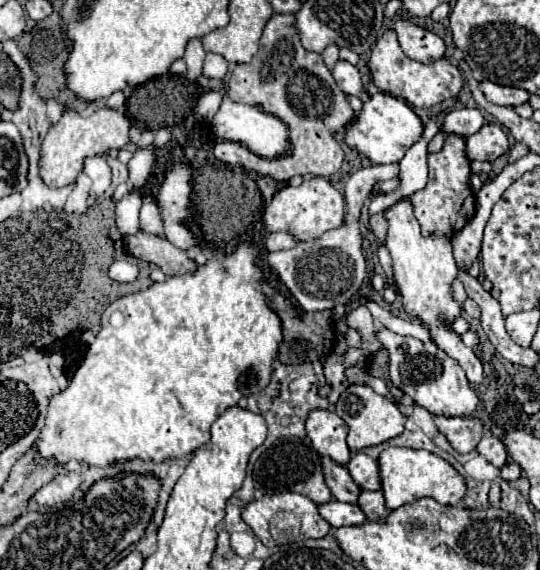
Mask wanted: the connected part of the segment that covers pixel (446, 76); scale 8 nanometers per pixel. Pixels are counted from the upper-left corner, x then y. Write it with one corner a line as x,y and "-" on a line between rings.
387,30
377,40
377,44
375,44
373,52
371,52
371,58
369,58
369,68
371,68
375,84
383,92
389,92
391,96
405,100
413,108
431,108
435,104
441,104
443,100
457,98
461,94
461,90
463,90
463,76
447,58
439,58
439,60
435,60
431,64
411,60
401,50
393,30

